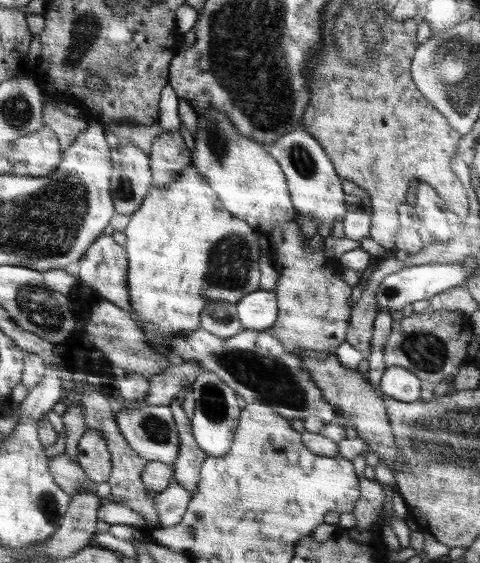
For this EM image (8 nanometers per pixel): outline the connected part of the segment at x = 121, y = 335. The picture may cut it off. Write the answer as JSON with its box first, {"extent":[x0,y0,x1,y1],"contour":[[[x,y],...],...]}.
{"extent":[85,299,174,378],"contour":[[[103,299],[96,305],[88,320],[90,320],[90,326],[85,334],[93,336],[92,341],[96,350],[103,355],[104,361],[110,363],[115,369],[124,369],[127,373],[136,372],[136,374],[150,378],[164,373],[174,360],[156,352],[145,337],[140,324],[108,300]]]}

